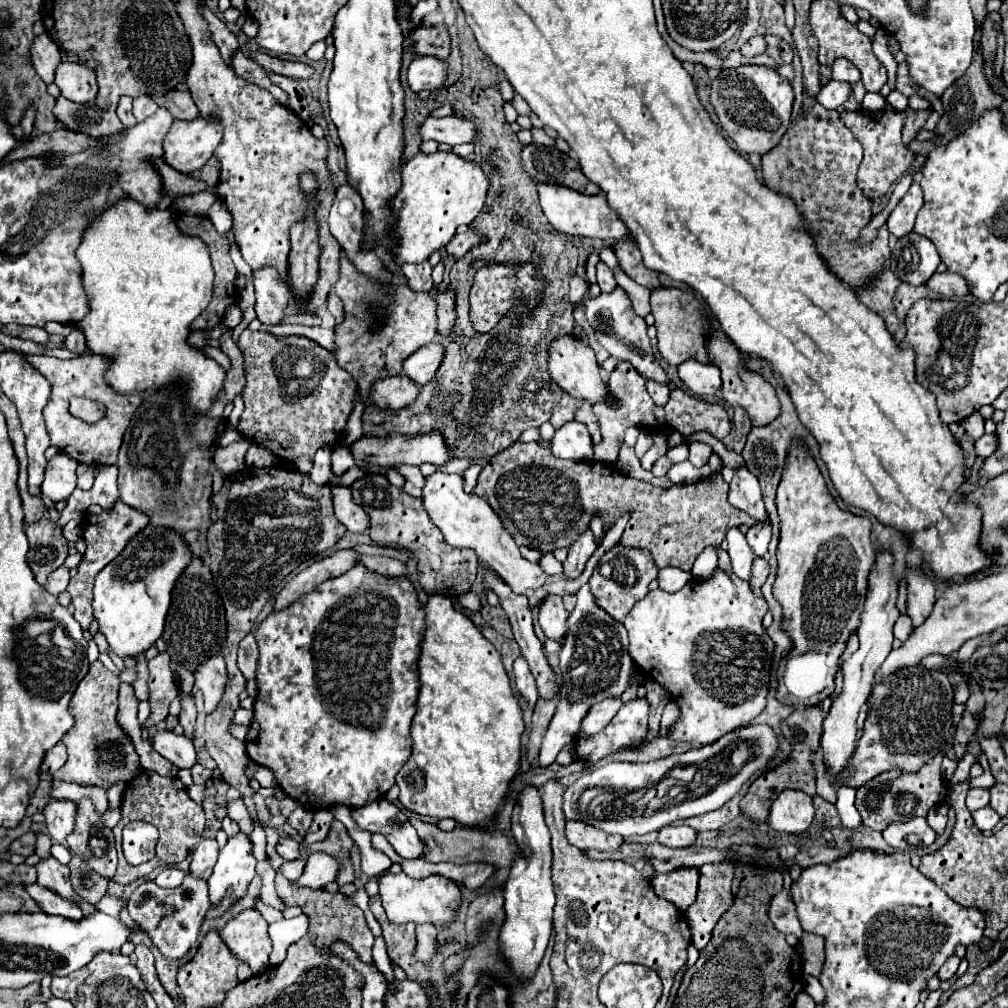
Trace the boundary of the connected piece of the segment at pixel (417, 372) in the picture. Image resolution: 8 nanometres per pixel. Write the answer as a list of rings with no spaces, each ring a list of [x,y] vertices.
[[[429,343],[405,359],[403,373],[419,385],[427,385],[441,365],[441,355],[445,355],[445,347],[441,343]]]

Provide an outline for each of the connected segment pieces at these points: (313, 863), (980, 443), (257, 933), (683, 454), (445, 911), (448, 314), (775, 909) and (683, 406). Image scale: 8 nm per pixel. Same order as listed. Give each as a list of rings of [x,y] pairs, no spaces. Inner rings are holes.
[[[311,853],[303,875],[293,885],[323,889],[327,883],[335,881],[337,869],[339,869],[339,861],[335,857],[329,857],[327,853]]]
[[[985,433],[981,439],[975,441],[975,453],[979,457],[989,457],[997,449],[997,435],[995,433]]]
[[[257,909],[239,911],[231,919],[231,925],[227,923],[219,935],[223,937],[233,957],[245,961],[251,967],[253,975],[263,973],[267,969],[271,939],[267,933],[267,921]]]
[[[677,445],[677,447],[669,449],[665,455],[667,455],[667,459],[669,459],[671,463],[681,463],[681,461],[687,459],[687,455],[689,455],[689,447],[687,447],[687,445]]]
[[[389,873],[379,883],[379,895],[383,901],[383,909],[391,923],[433,923],[433,925],[445,925],[455,919],[457,907],[461,903],[461,889],[453,881],[431,875],[427,879],[411,879],[405,873]]]
[[[437,289],[435,293],[437,303],[437,333],[447,337],[455,323],[455,293],[453,289]]]
[[[783,889],[779,895],[773,897],[771,907],[769,907],[769,917],[771,917],[773,925],[777,925],[777,929],[781,929],[781,933],[793,933],[801,941],[803,929],[799,925],[797,913],[795,913],[795,903],[789,899],[787,889]]]
[[[621,361],[615,371],[609,377],[609,389],[613,397],[617,397],[619,407],[609,409],[605,405],[595,405],[593,411],[599,417],[601,423],[601,433],[603,441],[595,447],[595,459],[605,461],[605,463],[615,463],[617,460],[617,443],[624,439],[625,429],[635,425],[635,427],[645,427],[645,429],[659,429],[659,427],[673,427],[679,429],[683,435],[689,433],[699,433],[699,431],[709,431],[713,437],[723,439],[729,433],[729,415],[719,403],[707,403],[701,399],[695,399],[687,395],[681,389],[671,391],[671,399],[665,407],[657,407],[646,390],[646,380],[629,365],[627,361]]]

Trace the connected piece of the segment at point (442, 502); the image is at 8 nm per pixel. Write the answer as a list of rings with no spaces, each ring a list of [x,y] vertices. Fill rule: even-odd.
[[[433,473],[427,477],[423,487],[423,505],[431,517],[431,521],[441,529],[445,541],[453,547],[469,547],[477,553],[477,557],[495,571],[517,595],[525,595],[527,591],[539,589],[547,583],[549,575],[537,565],[527,561],[521,553],[517,543],[513,541],[511,533],[501,525],[497,513],[489,507],[489,503],[477,495],[467,495],[463,491],[463,477],[461,475],[447,475],[447,473]]]

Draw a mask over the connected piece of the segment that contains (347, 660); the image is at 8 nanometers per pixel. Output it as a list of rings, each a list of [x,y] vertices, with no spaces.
[[[361,563],[355,565],[351,571],[347,571],[345,575],[329,579],[323,585],[317,585],[317,589],[299,597],[297,603],[293,603],[291,607],[285,607],[283,611],[275,611],[267,615],[265,621],[255,631],[255,639],[259,647],[255,679],[257,679],[259,693],[253,707],[253,721],[245,739],[249,759],[261,767],[271,769],[283,793],[295,799],[297,803],[301,803],[301,807],[307,811],[331,809],[333,805],[347,805],[349,809],[357,809],[361,805],[367,805],[369,801],[381,799],[395,785],[395,775],[399,773],[401,765],[405,765],[411,753],[411,745],[413,745],[411,721],[415,715],[415,703],[419,695],[417,659],[421,653],[423,633],[425,633],[425,611],[419,603],[413,583],[407,577],[385,577],[385,575],[373,573],[365,569]]]

